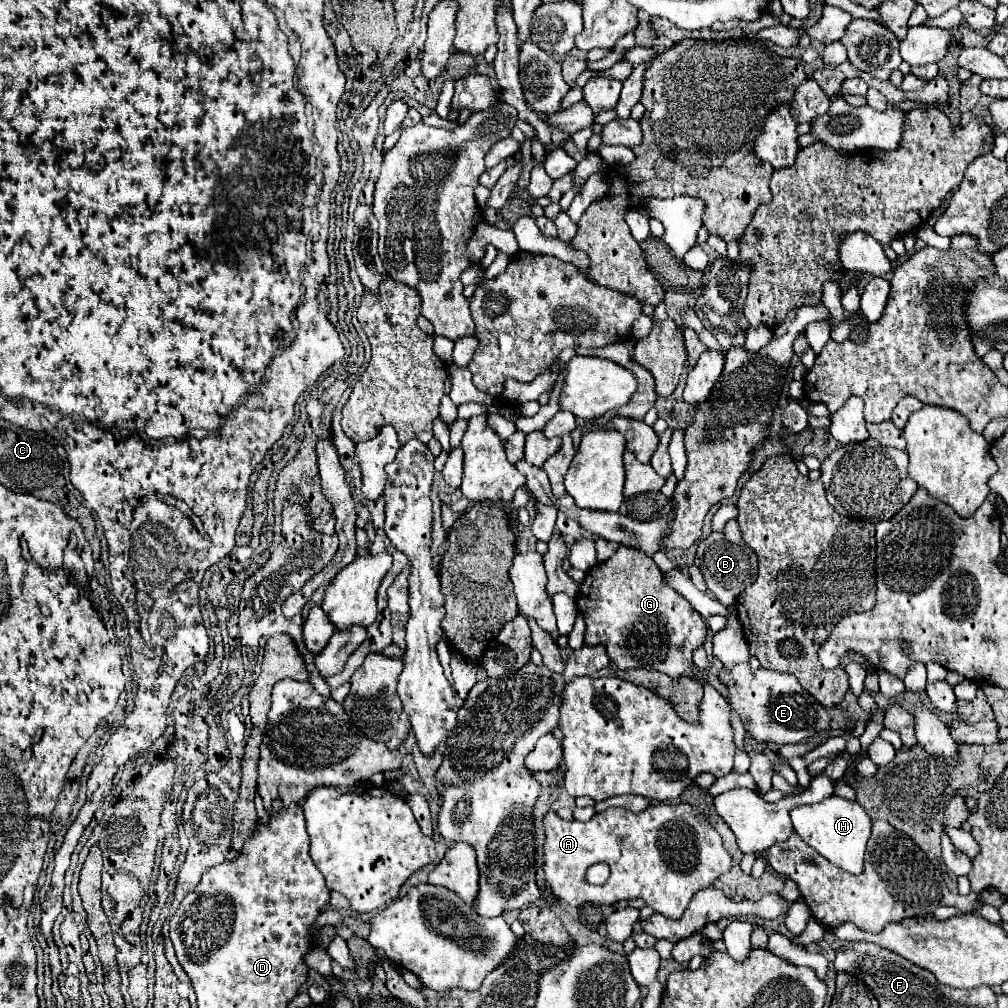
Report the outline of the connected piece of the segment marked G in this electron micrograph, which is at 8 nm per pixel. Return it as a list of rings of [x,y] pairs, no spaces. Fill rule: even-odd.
[[[624,546],[610,560],[586,572],[576,606],[586,620],[584,642],[588,646],[606,646],[610,660],[620,670],[648,668],[680,678],[694,666],[692,650],[702,646],[706,638],[706,622],[680,592],[664,584],[664,576],[654,560],[640,550]]]

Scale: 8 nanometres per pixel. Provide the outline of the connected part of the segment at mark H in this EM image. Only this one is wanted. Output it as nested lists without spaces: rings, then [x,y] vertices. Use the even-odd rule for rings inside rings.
[[[830,796],[812,806],[796,806],[790,816],[796,832],[804,832],[804,842],[816,852],[820,852],[828,862],[840,866],[850,874],[862,872],[862,860],[866,842],[870,838],[872,820],[858,802],[850,802],[840,796]]]

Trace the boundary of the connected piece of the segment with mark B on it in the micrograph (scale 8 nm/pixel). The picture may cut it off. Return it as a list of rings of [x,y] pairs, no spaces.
[[[728,520],[726,526],[720,532],[712,532],[708,538],[700,540],[698,544],[698,554],[696,554],[696,564],[702,570],[706,578],[708,590],[714,592],[714,596],[724,604],[732,606],[738,598],[738,594],[748,588],[756,576],[758,576],[758,560],[754,550],[742,540],[740,528],[736,520]]]

